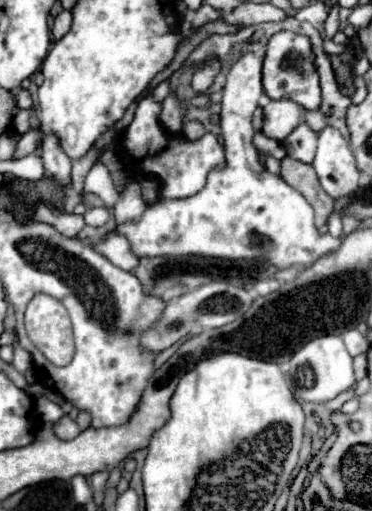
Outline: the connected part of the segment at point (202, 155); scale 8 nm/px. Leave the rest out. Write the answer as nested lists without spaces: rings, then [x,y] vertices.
[[[144,97],[138,103],[134,121],[122,135],[120,153],[126,161],[126,167],[132,173],[142,173],[144,177],[156,177],[162,181],[162,199],[182,199],[198,193],[206,185],[206,175],[212,169],[224,167],[224,149],[218,143],[216,135],[206,133],[198,141],[188,141],[184,135],[166,133],[160,125],[160,111],[162,105],[156,103],[152,97]]]

